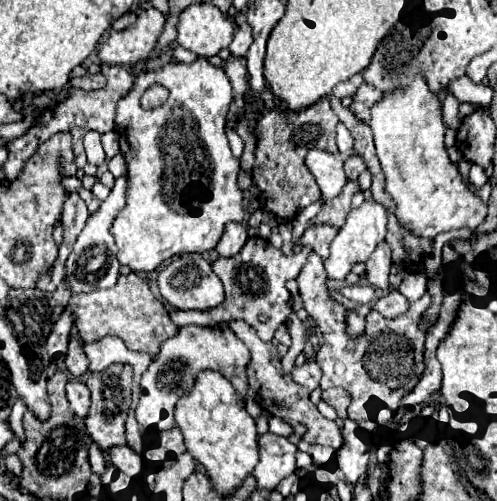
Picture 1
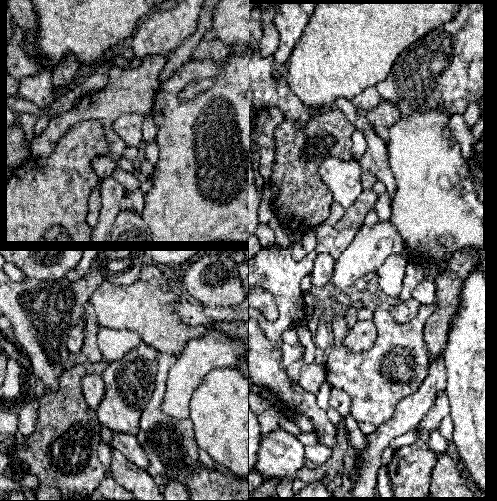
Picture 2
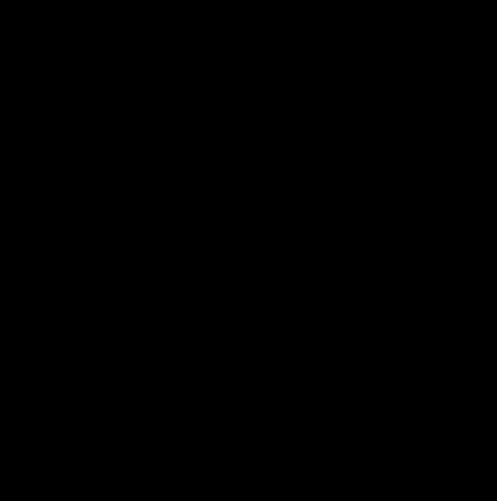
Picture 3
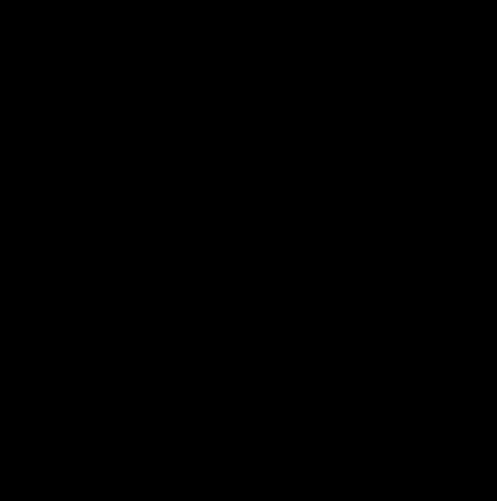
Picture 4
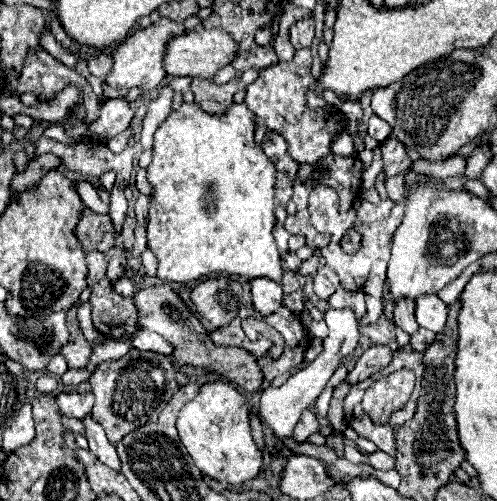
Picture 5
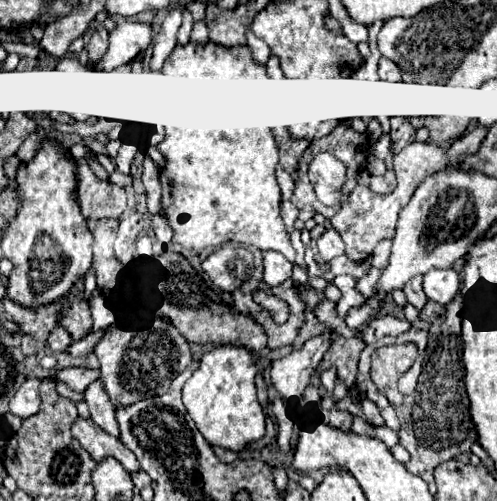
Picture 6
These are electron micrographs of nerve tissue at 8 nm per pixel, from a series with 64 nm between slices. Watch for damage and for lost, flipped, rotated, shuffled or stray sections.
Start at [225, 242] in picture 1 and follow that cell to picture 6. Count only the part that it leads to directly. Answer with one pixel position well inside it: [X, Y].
[278, 269]

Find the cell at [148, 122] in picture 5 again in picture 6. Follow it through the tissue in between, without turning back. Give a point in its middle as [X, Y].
[167, 39]

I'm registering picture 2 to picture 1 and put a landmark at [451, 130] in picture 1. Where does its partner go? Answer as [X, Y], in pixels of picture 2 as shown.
[468, 145]

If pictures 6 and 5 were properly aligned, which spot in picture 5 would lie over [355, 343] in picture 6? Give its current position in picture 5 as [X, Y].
[347, 378]

